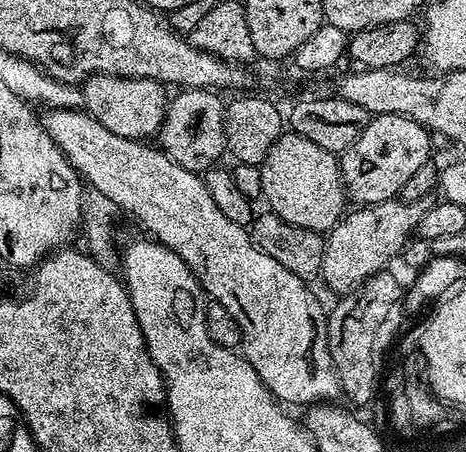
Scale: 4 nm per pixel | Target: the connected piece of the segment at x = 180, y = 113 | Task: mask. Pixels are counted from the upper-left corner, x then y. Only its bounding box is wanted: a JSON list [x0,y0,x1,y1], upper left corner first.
[157,87,227,173]

